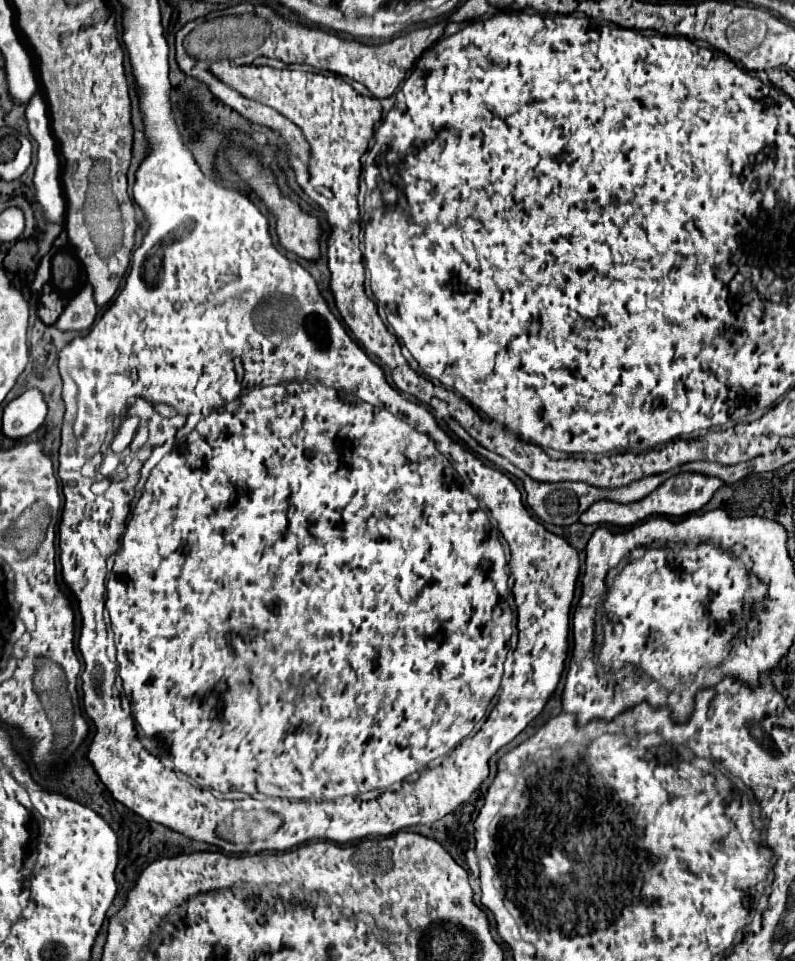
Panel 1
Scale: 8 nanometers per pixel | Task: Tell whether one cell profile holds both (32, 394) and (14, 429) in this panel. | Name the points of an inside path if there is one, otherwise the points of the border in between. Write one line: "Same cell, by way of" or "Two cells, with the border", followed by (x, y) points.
Same cell, by way of (23, 429)

